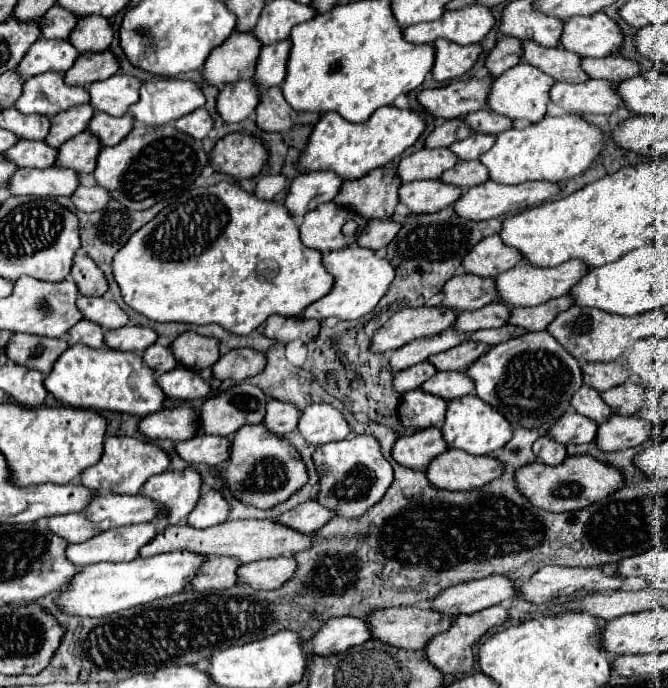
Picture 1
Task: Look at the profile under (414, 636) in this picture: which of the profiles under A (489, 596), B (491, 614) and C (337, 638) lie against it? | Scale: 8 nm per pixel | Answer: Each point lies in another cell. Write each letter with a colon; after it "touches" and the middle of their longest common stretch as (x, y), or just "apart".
A: touches (440, 611)
B: touches (440, 633)
C: touches (369, 628)

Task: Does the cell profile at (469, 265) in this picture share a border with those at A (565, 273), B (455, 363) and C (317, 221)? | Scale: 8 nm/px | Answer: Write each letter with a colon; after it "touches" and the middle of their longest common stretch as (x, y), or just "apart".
A: touches (508, 269)
B: apart
C: apart

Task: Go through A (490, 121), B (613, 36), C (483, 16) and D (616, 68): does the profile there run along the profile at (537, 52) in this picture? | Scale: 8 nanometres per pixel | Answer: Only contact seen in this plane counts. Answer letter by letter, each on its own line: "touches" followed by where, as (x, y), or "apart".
A: apart
B: touches (571, 51)
C: apart
D: touches (583, 69)

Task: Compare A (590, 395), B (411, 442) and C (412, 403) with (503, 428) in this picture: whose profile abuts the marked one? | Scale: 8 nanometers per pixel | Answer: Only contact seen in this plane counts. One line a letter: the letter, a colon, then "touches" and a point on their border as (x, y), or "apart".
A: apart
B: touches (443, 438)
C: touches (444, 415)

